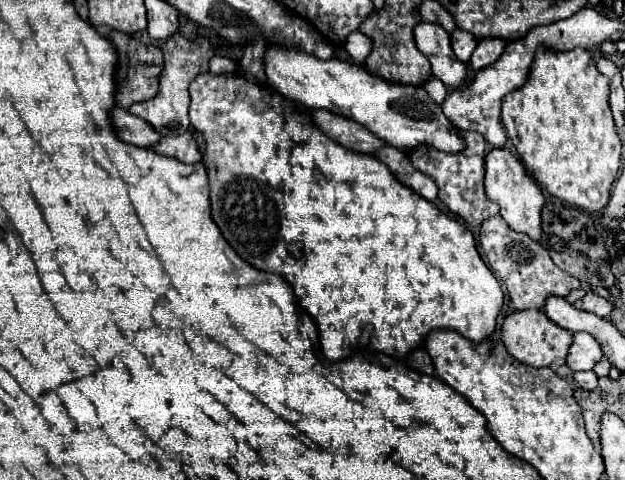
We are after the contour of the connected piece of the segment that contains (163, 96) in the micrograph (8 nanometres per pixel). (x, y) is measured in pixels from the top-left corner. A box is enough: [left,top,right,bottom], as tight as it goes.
[130,33,214,137]

